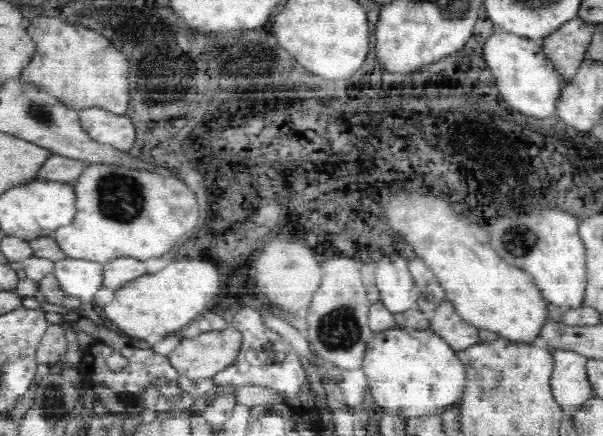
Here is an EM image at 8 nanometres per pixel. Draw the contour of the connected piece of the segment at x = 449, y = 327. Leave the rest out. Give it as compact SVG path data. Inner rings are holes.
M443 301L435 309L435 315L429 321L429 327L439 337L445 339L455 352L468 349L468 347L481 341L479 339L481 329L472 324L472 322L462 320L452 302Z

